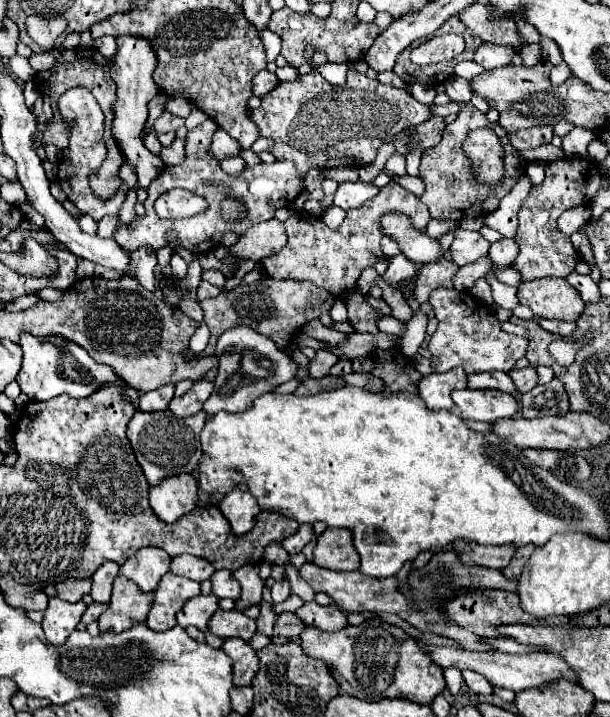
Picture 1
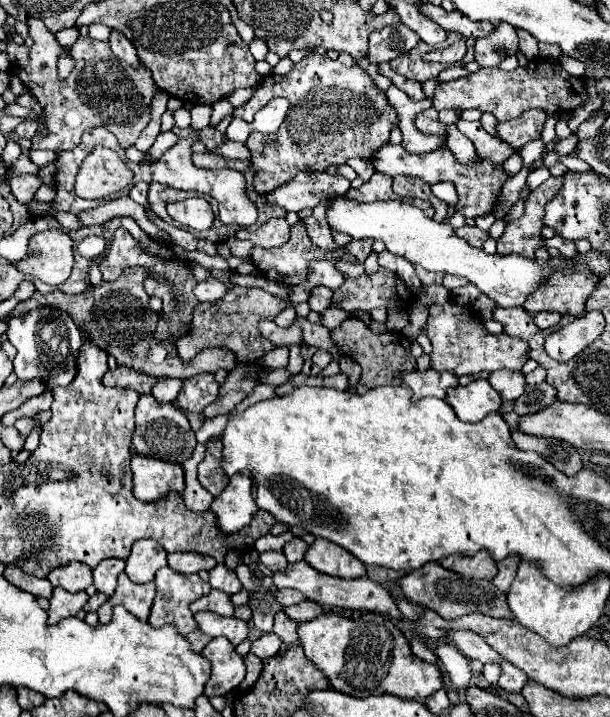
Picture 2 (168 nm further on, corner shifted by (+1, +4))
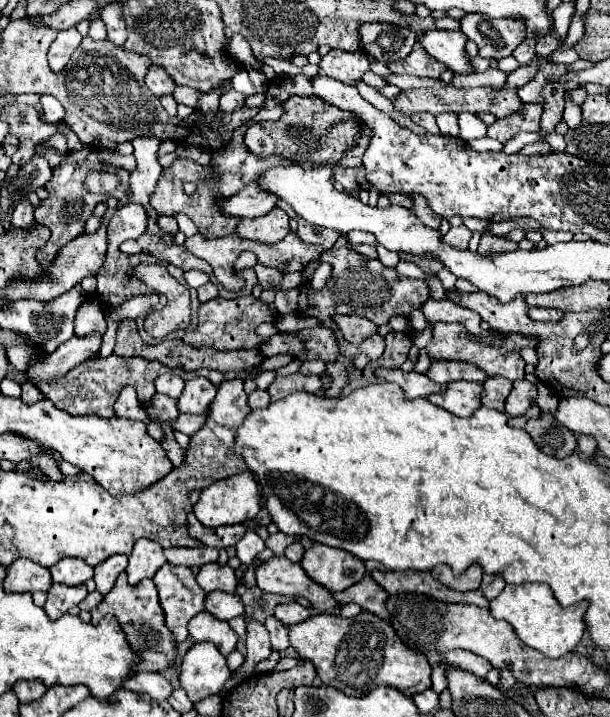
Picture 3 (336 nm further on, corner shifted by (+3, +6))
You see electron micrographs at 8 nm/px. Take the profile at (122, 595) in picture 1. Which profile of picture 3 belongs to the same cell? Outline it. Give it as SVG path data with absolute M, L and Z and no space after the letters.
M123 571L117 577L115 587L103 597L103 601L91 611L93 619L91 623L99 623L101 617L105 617L107 613L115 615L121 629L125 631L129 645L133 647L133 651L141 657L143 663L137 665L137 669L141 671L163 671L169 665L173 665L175 659L175 643L169 639L169 631L165 627L163 615L161 615L161 605L159 605L159 597L157 597L157 587L151 579L143 579L139 585L129 585L127 583L127 573Z

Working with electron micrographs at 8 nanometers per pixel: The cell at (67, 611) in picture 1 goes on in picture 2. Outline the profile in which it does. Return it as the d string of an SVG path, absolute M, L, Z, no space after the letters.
M55 587L53 589L53 597L51 597L51 607L49 607L49 625L55 625L59 623L61 619L65 617L71 617L75 615L85 603L87 603L89 595L85 591L79 591L79 593L67 593L65 589L59 589Z

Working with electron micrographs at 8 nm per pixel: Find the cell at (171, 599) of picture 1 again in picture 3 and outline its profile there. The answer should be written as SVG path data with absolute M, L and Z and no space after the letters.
M165 563L153 577L159 603L165 613L165 625L173 635L173 641L181 643L187 639L187 621L191 615L205 609L205 591L195 581L195 575L189 567L175 567Z

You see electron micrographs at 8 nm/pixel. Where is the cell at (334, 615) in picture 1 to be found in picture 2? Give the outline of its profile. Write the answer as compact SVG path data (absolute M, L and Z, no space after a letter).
M303 601L303 603L297 603L297 605L285 607L285 613L287 613L287 617L291 617L297 623L305 623L305 621L319 617L323 613L323 609L321 609L321 605L317 605L313 601Z

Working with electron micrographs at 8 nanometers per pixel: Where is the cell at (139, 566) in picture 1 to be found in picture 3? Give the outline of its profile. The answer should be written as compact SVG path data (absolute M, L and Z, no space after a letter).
M139 539L129 555L129 565L127 565L127 575L129 583L137 585L145 577L153 577L159 567L167 563L163 555L163 547L151 539Z

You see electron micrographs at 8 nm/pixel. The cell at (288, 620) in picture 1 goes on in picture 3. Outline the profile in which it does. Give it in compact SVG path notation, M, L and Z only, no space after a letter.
M267 617L265 627L267 627L269 637L271 637L271 647L275 651L285 651L289 647L289 627L273 617Z

